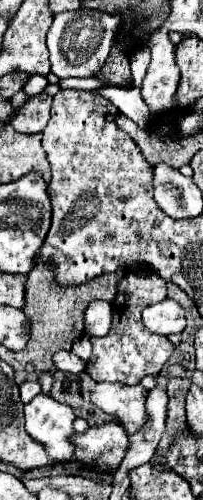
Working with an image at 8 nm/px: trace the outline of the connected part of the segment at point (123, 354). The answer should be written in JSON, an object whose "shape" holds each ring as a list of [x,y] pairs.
{"shape":[[[127,272],[125,278],[117,284],[117,296],[111,302],[113,306],[113,324],[111,332],[105,338],[91,338],[93,354],[87,362],[87,374],[95,382],[120,382],[125,385],[140,383],[145,375],[158,375],[161,366],[169,360],[175,346],[165,338],[151,334],[141,324],[141,310],[145,310],[153,302],[161,302],[167,298],[167,286],[161,276]]]}

